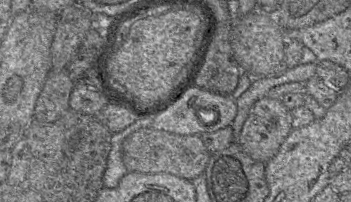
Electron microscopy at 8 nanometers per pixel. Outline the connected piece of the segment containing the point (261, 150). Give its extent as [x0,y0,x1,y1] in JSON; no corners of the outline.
[237,96,292,164]

